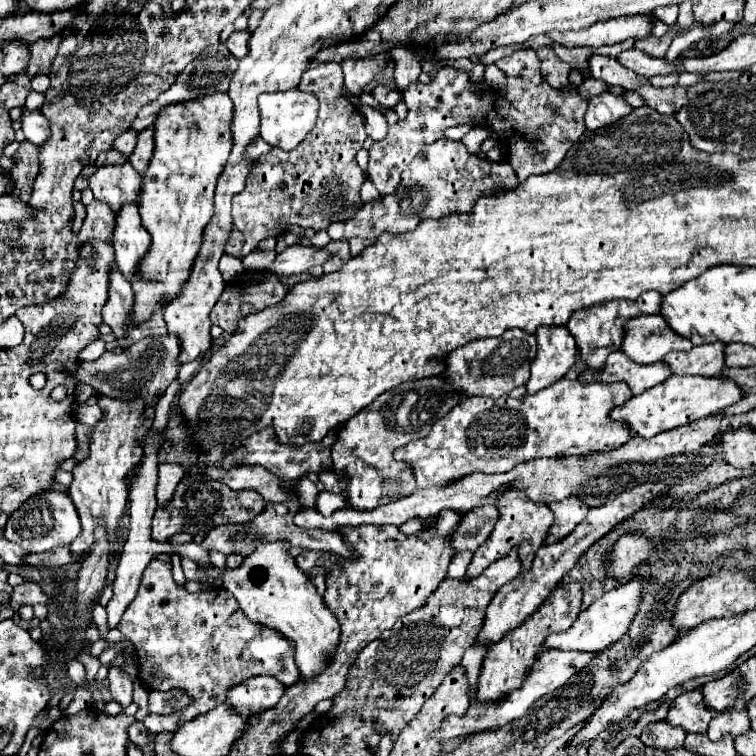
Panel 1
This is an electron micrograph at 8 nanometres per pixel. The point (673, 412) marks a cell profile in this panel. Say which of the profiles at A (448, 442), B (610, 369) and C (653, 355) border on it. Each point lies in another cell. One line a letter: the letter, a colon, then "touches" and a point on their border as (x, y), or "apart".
A: touches (620, 421)
B: touches (653, 385)
C: apart

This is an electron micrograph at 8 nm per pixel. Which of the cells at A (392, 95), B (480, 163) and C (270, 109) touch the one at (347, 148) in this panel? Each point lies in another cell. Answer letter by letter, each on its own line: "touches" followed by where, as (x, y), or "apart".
A: apart
B: touches (348, 220)
C: touches (311, 129)

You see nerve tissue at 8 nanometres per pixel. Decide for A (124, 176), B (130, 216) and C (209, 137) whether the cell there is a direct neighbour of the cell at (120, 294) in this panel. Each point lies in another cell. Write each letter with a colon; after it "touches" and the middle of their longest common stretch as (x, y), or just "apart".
A: apart
B: touches (121, 273)
C: touches (132, 303)

